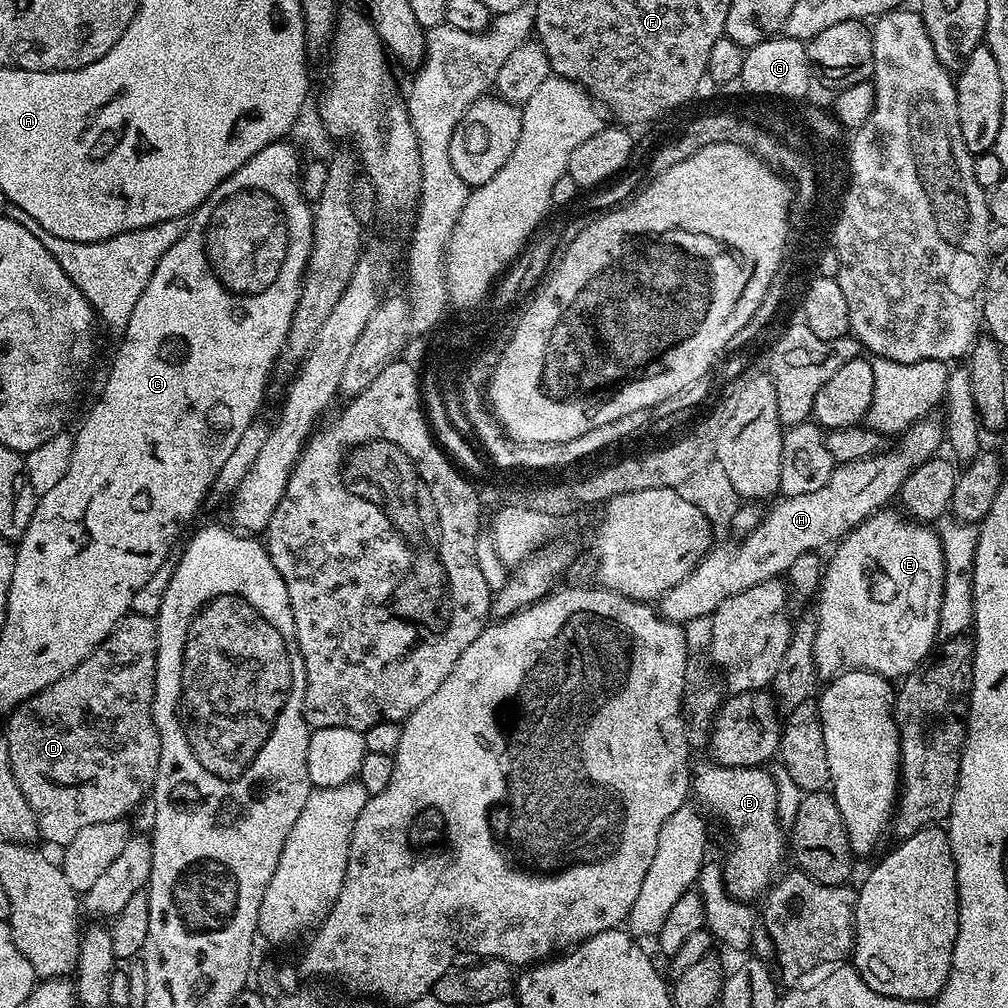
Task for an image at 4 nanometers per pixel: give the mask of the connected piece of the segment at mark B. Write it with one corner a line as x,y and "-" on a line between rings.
711,762
697,763
692,773
691,791
705,809
708,807
724,823
732,839
728,857
722,860
722,879
728,893
736,901
752,902
755,896
763,897
781,871
780,859
784,852
786,856
786,832
781,824
776,780
771,771
764,766
727,768

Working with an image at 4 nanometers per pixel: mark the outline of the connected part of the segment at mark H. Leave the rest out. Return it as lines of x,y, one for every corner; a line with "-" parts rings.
917,422
908,429
907,432
903,433
899,437
900,448
892,448
887,452
887,450
881,450
874,456
867,456
861,460
855,460
854,462
846,462
845,464
836,464
833,467
830,478
826,482
826,486
822,486
822,490
814,490
810,494
798,494
797,496
784,496
783,498
777,499
775,503
771,505
773,508
769,507
767,509
766,515
763,520
760,521
760,525
752,531
749,536
744,540
738,540
735,542
727,542
728,544
717,543
708,553
701,558
698,562
698,566
690,574
686,574
686,578
682,578
682,582
678,582
678,586
674,586
670,591
663,593
658,600
658,611
661,616
666,617
668,620
675,620
677,622
685,622
684,620
700,620
703,618
711,617
714,610
718,610
718,606
722,606
722,602
726,602
726,598
734,598
734,594
738,594
742,590
750,590
750,586
758,586
758,582
766,582
767,580
774,580
783,577
789,570
790,566
794,563
794,558
798,558
800,554
806,554
807,552
817,552
819,553
822,548
835,545
837,542
844,539
848,533
854,531
862,521
868,519
869,516
873,516
875,512
881,511
885,506
897,499
900,487
906,482
906,478
911,472
914,471
918,466
922,466
922,462
933,459
937,455
936,452
942,448
942,428
939,423
928,424
929,422

